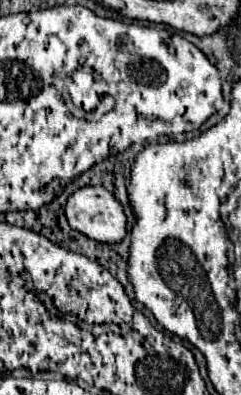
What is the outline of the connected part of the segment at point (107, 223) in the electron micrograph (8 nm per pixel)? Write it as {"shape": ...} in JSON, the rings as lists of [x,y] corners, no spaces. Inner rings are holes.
{"shape":[[[83,186],[75,194],[69,196],[65,206],[65,216],[73,230],[105,244],[117,244],[127,234],[127,216],[123,212],[121,202],[103,186]]]}

